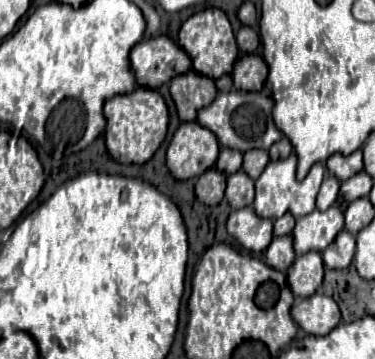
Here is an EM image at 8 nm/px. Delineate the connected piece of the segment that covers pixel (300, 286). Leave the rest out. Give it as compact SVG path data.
M309 251L295 259L287 271L287 283L295 297L313 295L323 281L323 261L317 251Z

